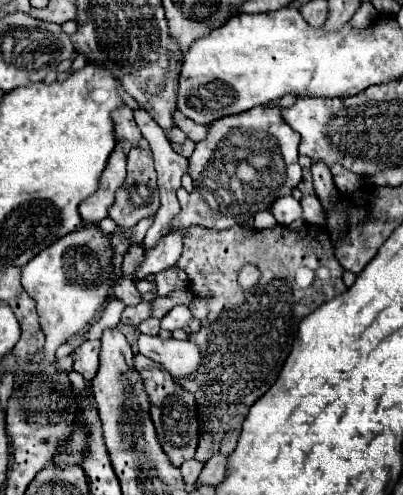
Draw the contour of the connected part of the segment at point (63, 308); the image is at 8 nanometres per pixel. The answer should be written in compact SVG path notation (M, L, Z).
M84 226L62 240L44 248L30 264L22 268L22 286L36 300L46 344L40 354L42 364L54 362L54 352L72 334L86 330L98 314L106 308L112 296L112 268L114 268L112 236L104 234L98 226Z

